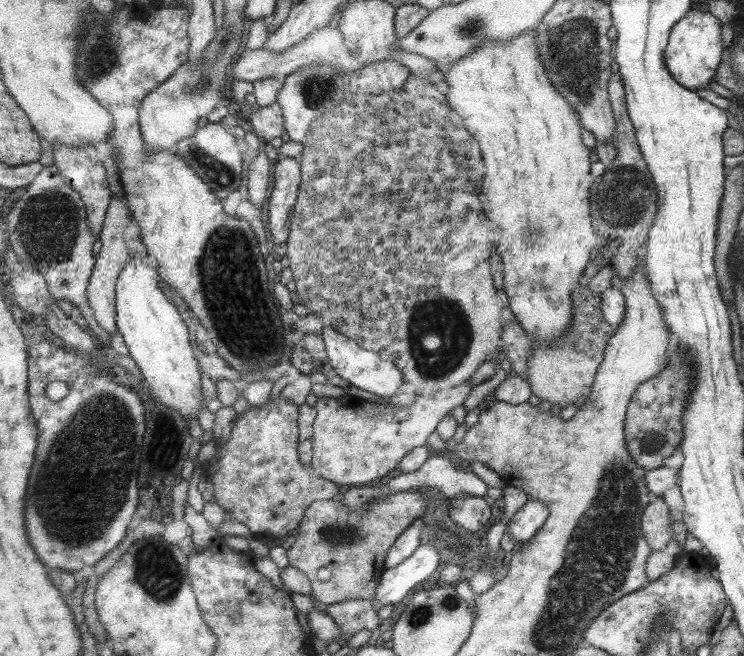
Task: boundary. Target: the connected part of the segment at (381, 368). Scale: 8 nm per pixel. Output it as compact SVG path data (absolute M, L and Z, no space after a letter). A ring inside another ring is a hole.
M329 324L321 328L320 337L325 344L327 358L332 370L339 375L339 378L349 383L349 386L377 394L377 396L383 396L384 399L393 396L398 388L403 388L402 373L391 362L383 362L379 359L376 352L359 348L354 340L337 332Z

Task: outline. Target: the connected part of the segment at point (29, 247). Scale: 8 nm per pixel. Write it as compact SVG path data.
M55 165L44 166L41 172L25 187L15 204L7 212L6 224L9 232L9 246L21 264L37 268L47 284L53 300L67 300L82 313L83 319L96 339L105 347L107 332L99 328L86 297L89 274L93 267L91 244L96 240L86 221L86 207L78 192L70 187Z

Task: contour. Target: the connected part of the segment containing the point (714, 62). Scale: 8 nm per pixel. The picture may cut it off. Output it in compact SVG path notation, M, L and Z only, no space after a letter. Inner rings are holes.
M691 9L683 15L670 33L669 43L666 44L665 63L680 85L686 89L695 91L698 88L708 88L709 80L715 74L715 68L721 62L721 40L719 40L719 21L711 13Z

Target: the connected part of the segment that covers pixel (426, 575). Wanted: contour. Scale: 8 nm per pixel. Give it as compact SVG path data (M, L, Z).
M433 544L417 546L409 558L393 568L384 569L371 598L373 604L381 607L401 602L409 594L408 590L430 584L440 568L439 555Z

